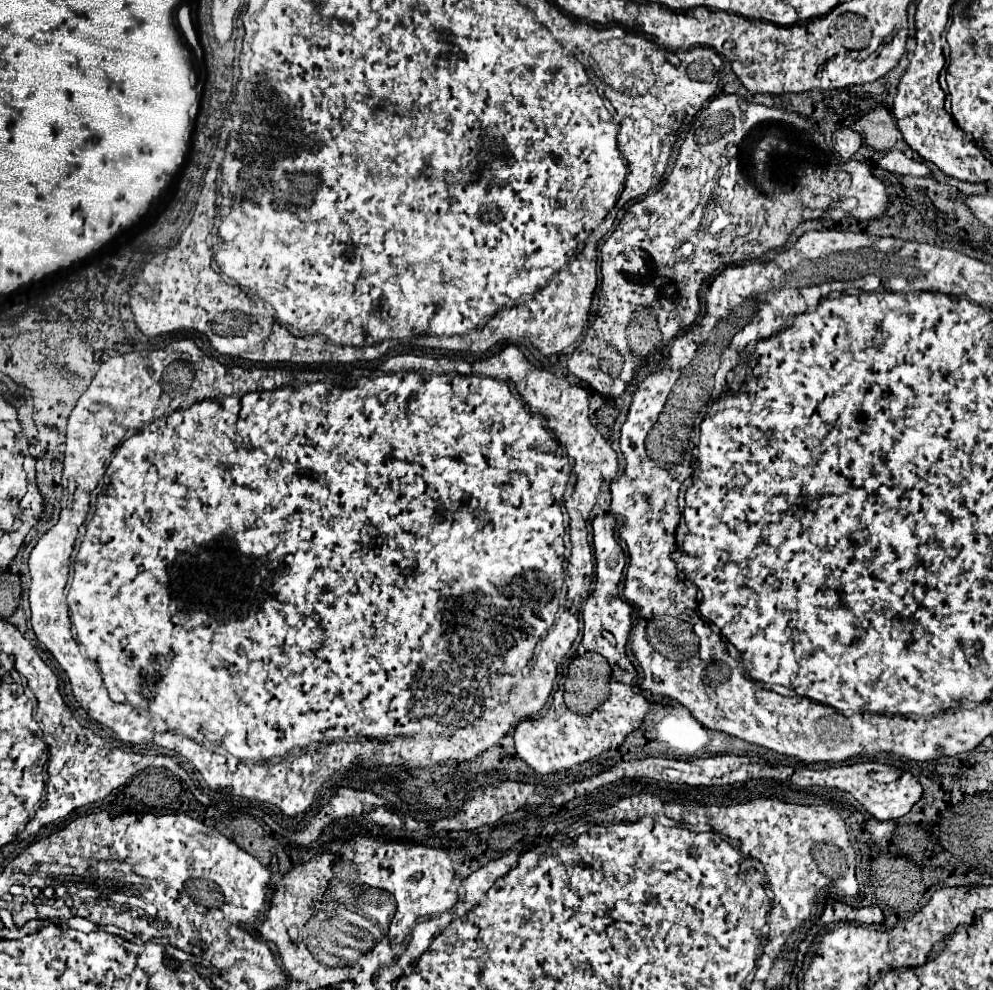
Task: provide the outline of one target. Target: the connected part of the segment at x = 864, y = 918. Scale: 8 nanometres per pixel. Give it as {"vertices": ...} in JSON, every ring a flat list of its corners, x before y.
{"vertices":[[869,906,858,909,853,909,851,917,848,919,850,922,862,922,867,925,870,924,883,924,885,919,882,910,877,906]]}

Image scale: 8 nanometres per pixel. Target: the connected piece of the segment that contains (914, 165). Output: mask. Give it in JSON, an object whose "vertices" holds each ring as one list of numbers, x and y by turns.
{"vertices":[[887,151,879,161,877,161,879,167,891,171,891,173,899,173,899,175,931,175,929,167,925,163,919,163,919,161,913,161,909,157,905,157,901,151]]}

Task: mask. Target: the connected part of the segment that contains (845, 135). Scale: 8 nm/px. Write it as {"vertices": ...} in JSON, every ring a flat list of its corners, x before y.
{"vertices":[[839,129,833,135,833,147,843,157,843,161,847,161,861,147,861,135,853,129]]}

